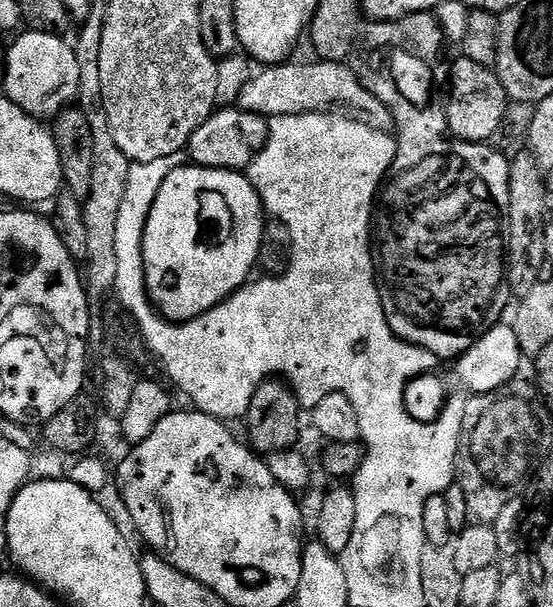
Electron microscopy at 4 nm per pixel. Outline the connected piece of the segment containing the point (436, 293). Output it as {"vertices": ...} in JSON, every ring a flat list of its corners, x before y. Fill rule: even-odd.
{"vertices":[[411,67,409,71,401,73,401,87,403,95,381,95,381,101,393,117,394,134,397,136,395,160,387,170,387,178,377,196,373,208,373,238,371,240,371,260,375,262,375,281,379,284,381,305,385,309,385,317,389,321,389,329,398,339,406,343,417,345,429,353,436,355,441,361,458,360,475,342,491,327,500,326,503,310,511,299,509,272,505,266,505,232,508,230,507,214,509,213,509,181,511,180,511,165,504,152,495,150,487,143,466,143,463,139,456,139,447,130,447,113,442,106,439,107,431,100,431,88,437,83,437,77,427,77,425,67]]}

